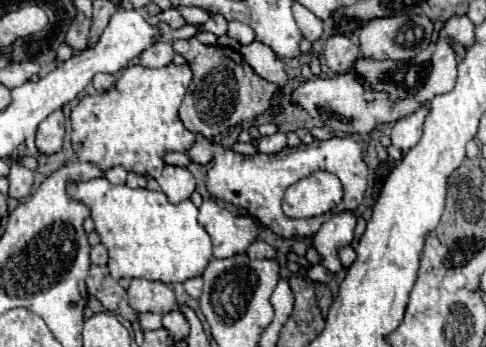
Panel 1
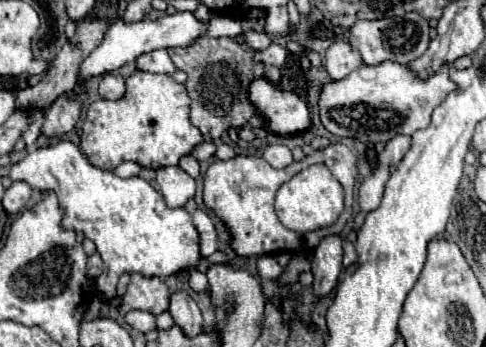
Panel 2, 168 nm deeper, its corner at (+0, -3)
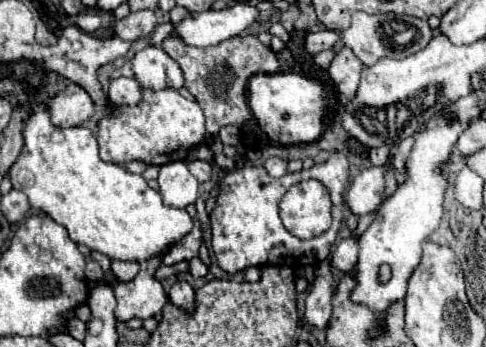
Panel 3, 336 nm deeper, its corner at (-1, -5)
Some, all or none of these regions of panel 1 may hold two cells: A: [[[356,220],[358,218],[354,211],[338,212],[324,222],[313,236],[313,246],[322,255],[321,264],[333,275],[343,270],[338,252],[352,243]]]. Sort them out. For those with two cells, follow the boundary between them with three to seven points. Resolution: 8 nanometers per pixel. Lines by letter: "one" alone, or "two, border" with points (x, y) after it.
A: one

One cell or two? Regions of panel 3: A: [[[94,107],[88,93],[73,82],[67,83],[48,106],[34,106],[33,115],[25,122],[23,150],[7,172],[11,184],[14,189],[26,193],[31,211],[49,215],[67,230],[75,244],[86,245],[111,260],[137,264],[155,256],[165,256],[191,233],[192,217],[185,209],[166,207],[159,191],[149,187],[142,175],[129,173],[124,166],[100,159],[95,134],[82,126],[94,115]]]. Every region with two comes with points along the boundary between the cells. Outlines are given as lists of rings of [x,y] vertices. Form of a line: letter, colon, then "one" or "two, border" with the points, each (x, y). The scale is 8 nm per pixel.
A: two, border (48, 106), (49, 120), (56, 126), (81, 126)

